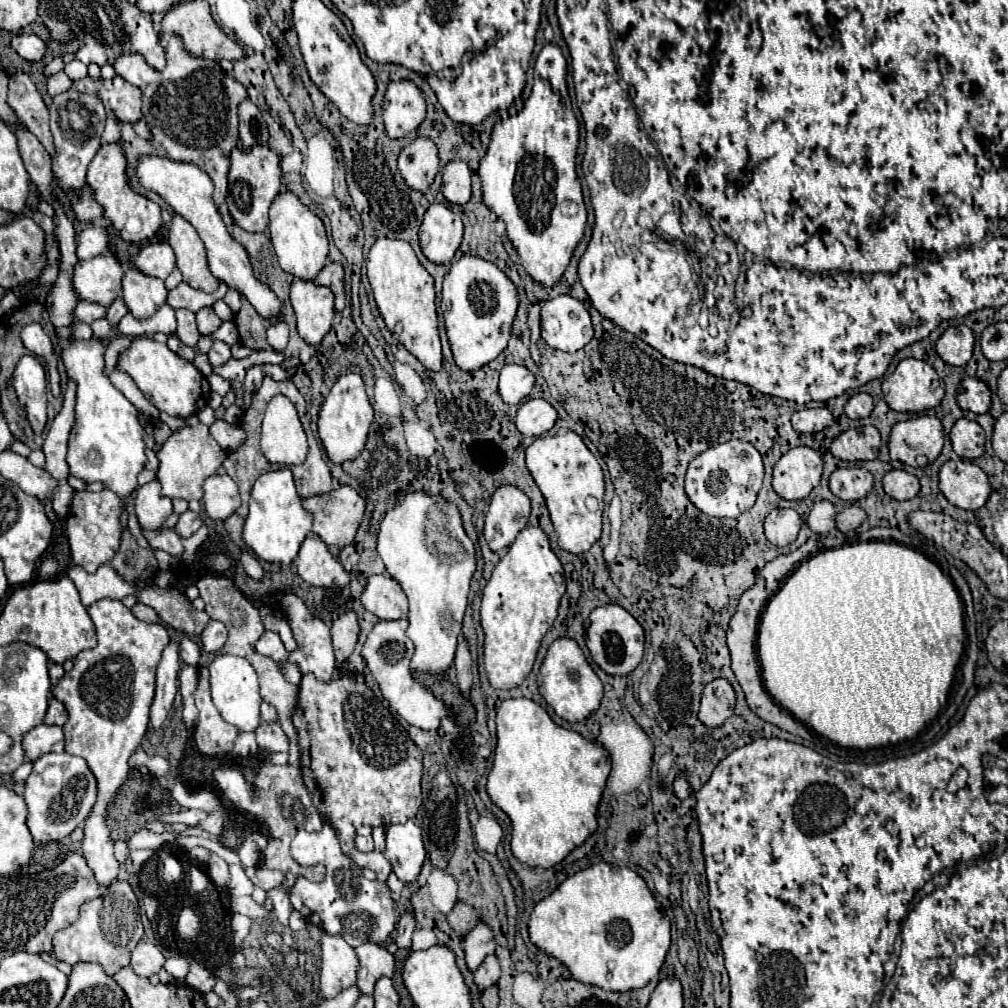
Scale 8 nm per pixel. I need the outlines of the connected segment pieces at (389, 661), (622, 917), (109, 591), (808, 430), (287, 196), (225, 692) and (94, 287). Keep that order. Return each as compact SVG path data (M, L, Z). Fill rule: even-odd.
M399 619L399 621L379 621L371 633L367 635L367 641L363 645L361 657L367 663L367 669L373 675L373 681L379 685L383 699L413 727L419 727L423 731L433 731L439 729L439 721L441 717L447 715L447 707L443 701L439 701L437 697L433 697L433 693L429 693L421 683L417 683L411 675L409 669L409 661L413 655L413 643L411 639L405 635L407 631L407 621Z
M609 863L591 865L571 877L567 877L551 895L541 899L529 915L529 939L545 955L559 959L573 979L597 985L605 991L631 991L645 987L657 977L665 953L671 943L669 919L663 907L655 901L645 881L629 867L617 867Z
M109 563L99 567L97 573L87 573L81 567L71 567L67 571L67 577L75 583L75 587L81 595L81 603L85 607L89 607L89 605L93 605L93 601L99 601L105 597L121 601L127 595L139 593L139 589L125 583ZM123 591L125 591L125 595L123 595Z
M827 407L803 409L803 411L797 411L791 417L791 423L793 423L795 431L805 433L805 435L813 435L813 433L819 433L819 431L827 429L833 423L833 415Z
M291 191L279 193L277 199L271 205L269 211L269 239L275 249L275 257L285 269L285 273L291 273L293 277L313 281L317 273L327 263L327 235L321 219L313 215Z
M217 655L209 665L209 675L211 675L211 697L221 717L229 725L235 725L239 733L255 731L261 723L261 717L259 717L261 695L259 695L257 673L253 671L251 663L235 655Z
M97 255L89 261L77 261L73 267L73 289L79 299L109 307L121 295L123 267L111 255Z

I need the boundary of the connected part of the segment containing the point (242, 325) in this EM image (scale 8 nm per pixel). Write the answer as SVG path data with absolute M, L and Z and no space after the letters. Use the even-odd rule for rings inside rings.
M241 295L241 309L235 315L235 325L239 331L241 345L249 349L267 349L265 345L265 319L247 303L247 299Z

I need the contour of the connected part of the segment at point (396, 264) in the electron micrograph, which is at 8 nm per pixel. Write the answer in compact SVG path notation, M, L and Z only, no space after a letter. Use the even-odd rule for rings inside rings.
M377 239L367 255L367 277L377 309L391 335L415 355L425 369L441 369L441 341L437 331L437 305L433 277L423 269L415 251L401 239Z

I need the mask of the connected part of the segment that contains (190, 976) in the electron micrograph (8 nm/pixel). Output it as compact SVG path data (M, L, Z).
M191 963L191 969L189 969L189 973L187 973L187 983L189 983L191 989L201 991L201 993L207 993L207 991L213 991L215 975L209 973L203 965Z

